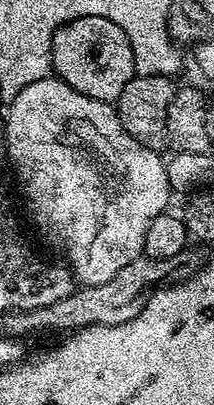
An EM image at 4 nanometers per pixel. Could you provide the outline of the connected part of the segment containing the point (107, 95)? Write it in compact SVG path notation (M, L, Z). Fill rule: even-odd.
M81 17L57 29L51 46L51 66L54 74L73 85L77 93L104 101L118 100L121 89L136 76L133 49L125 29L105 17Z

